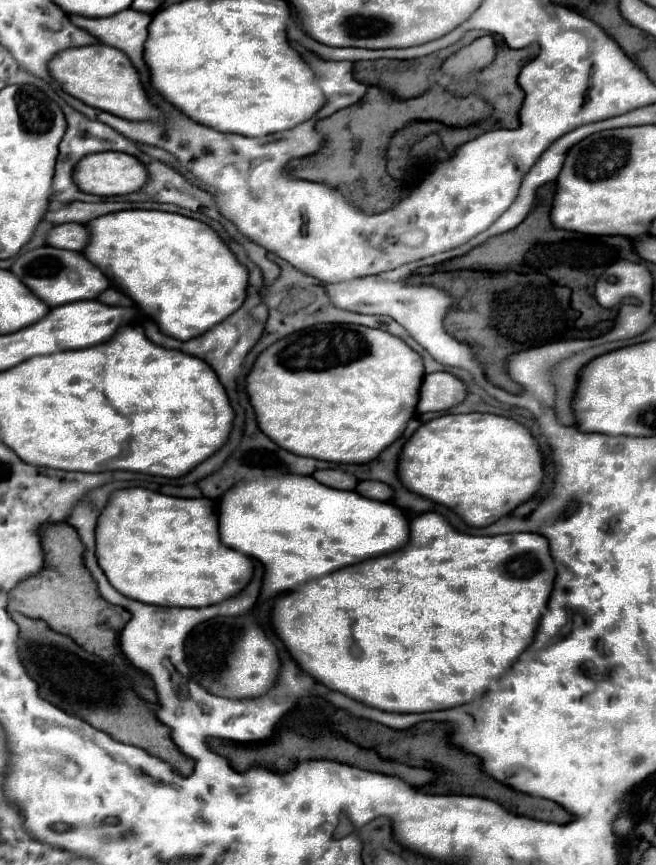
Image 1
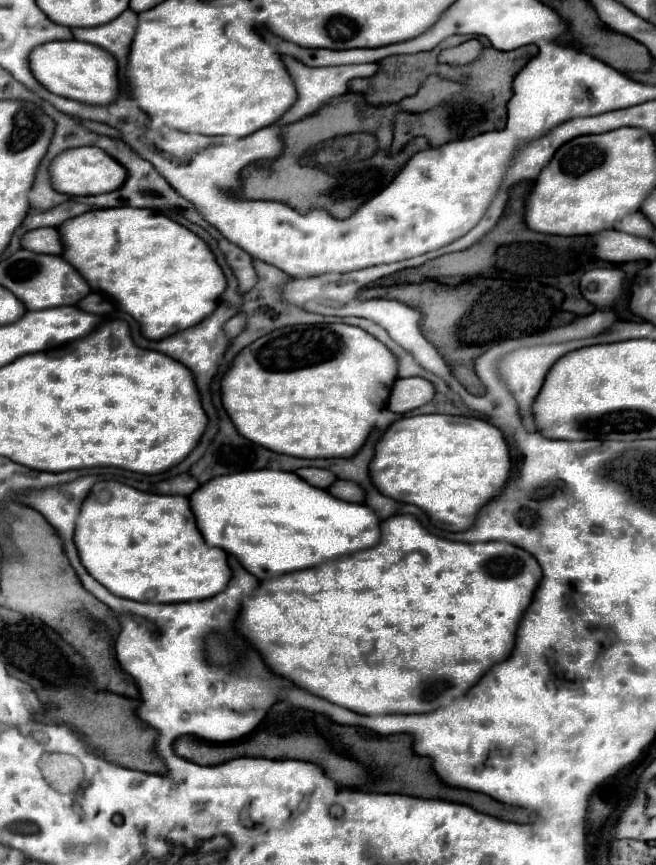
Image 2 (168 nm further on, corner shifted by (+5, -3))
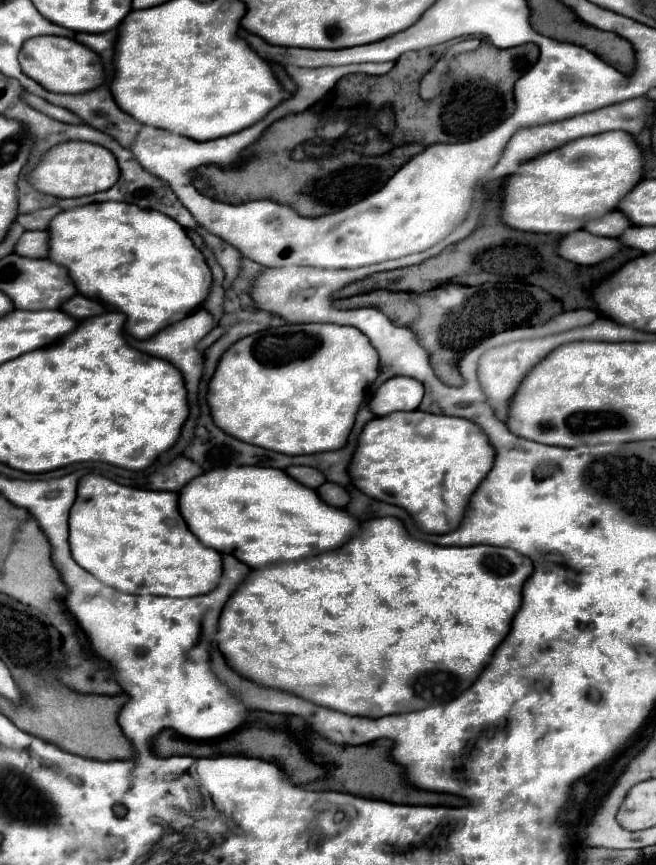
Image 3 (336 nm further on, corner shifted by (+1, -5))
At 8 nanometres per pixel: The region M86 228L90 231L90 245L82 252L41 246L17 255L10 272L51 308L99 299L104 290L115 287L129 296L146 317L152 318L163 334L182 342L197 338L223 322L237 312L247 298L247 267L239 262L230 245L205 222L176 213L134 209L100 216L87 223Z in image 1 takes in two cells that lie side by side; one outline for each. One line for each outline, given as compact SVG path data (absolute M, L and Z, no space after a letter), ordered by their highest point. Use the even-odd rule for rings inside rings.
M122 210L120 212L112 212L91 222L87 223L86 228L90 231L90 245L86 246L82 253L86 255L90 262L93 262L95 266L98 266L103 274L106 274L107 279L110 279L110 285L117 288L120 292L123 292L126 296L131 298L134 306L140 308L146 317L152 318L152 321L159 326L161 332L167 336L172 336L179 341L185 342L192 338L197 338L201 334L205 334L214 326L223 322L223 319L228 318L234 312L237 312L243 306L245 298L247 298L247 287L249 284L249 272L247 267L243 266L237 259L237 256L233 254L230 249L230 245L226 244L222 238L205 222L194 220L193 218L187 218L181 214L171 214L169 212L161 212L159 210Z
M45 245L17 255L15 259L10 272L51 308L71 302L99 299L101 293L111 286L106 274L103 274L103 271L90 262L82 252Z

